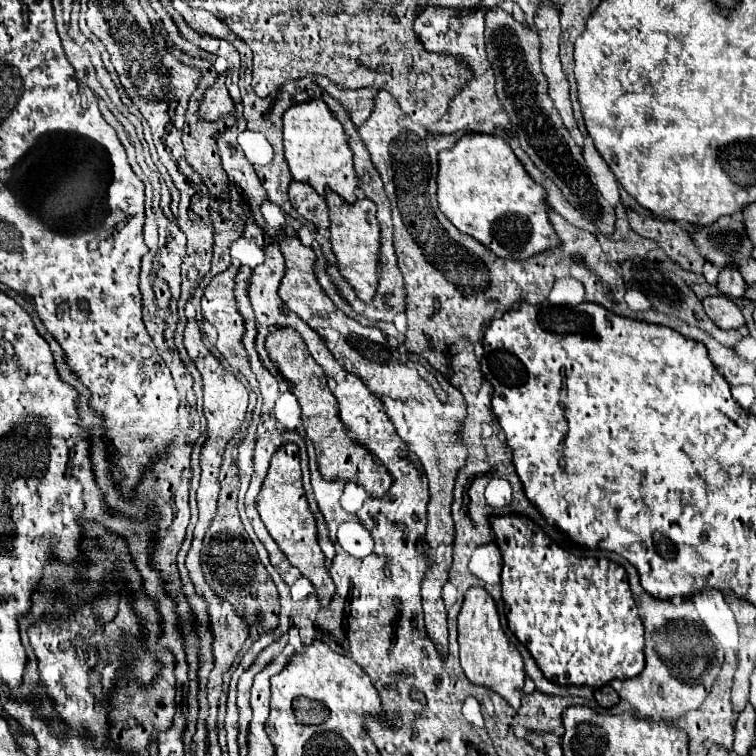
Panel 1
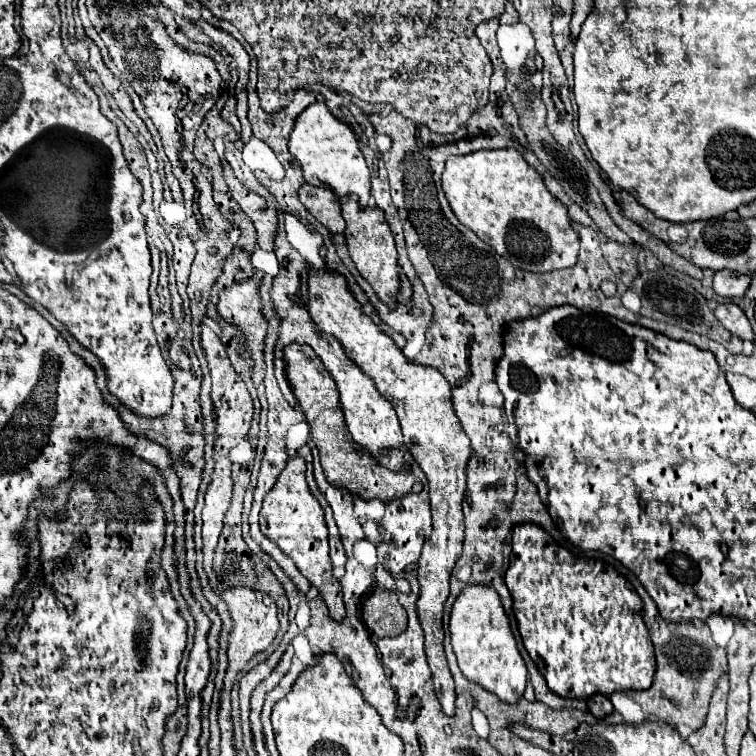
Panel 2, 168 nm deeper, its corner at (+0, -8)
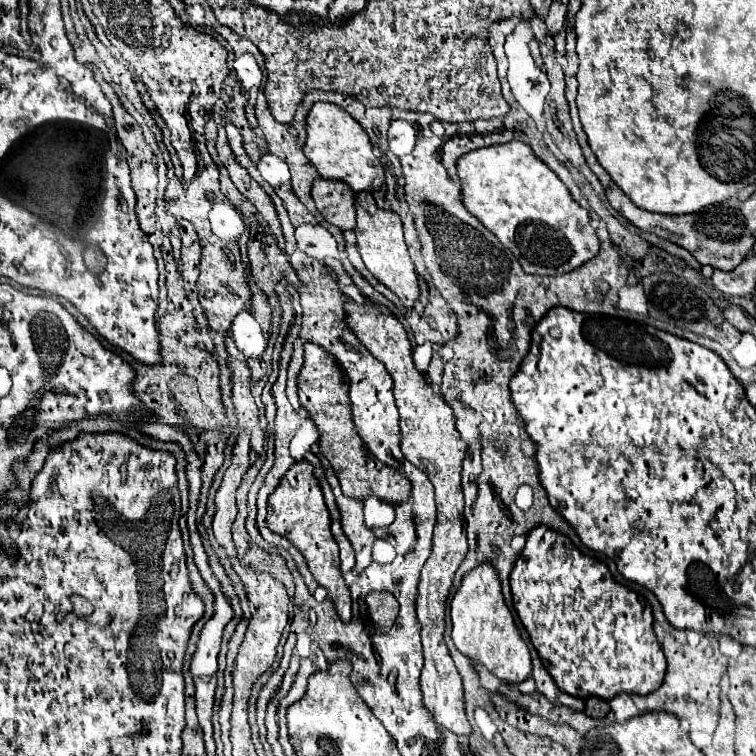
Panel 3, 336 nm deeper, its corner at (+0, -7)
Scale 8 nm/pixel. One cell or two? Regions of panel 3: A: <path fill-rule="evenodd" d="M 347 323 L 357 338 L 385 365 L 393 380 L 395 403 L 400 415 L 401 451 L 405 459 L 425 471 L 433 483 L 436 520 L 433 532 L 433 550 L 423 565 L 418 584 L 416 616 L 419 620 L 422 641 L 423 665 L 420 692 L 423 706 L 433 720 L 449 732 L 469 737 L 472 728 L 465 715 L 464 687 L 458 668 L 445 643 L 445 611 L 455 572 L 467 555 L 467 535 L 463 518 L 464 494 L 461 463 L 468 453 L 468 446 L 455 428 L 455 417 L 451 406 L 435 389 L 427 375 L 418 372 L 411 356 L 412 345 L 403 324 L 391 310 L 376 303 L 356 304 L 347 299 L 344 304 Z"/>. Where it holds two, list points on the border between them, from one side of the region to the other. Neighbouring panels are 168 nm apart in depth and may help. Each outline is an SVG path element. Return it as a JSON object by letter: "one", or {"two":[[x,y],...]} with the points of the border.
{"A":"one"}

